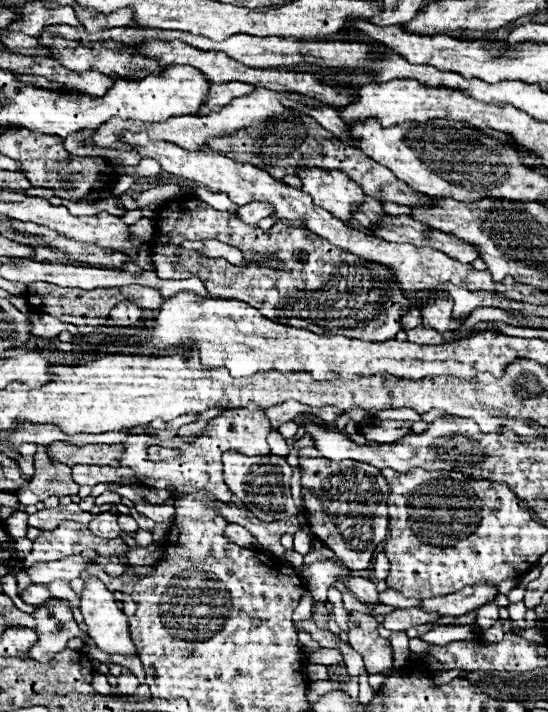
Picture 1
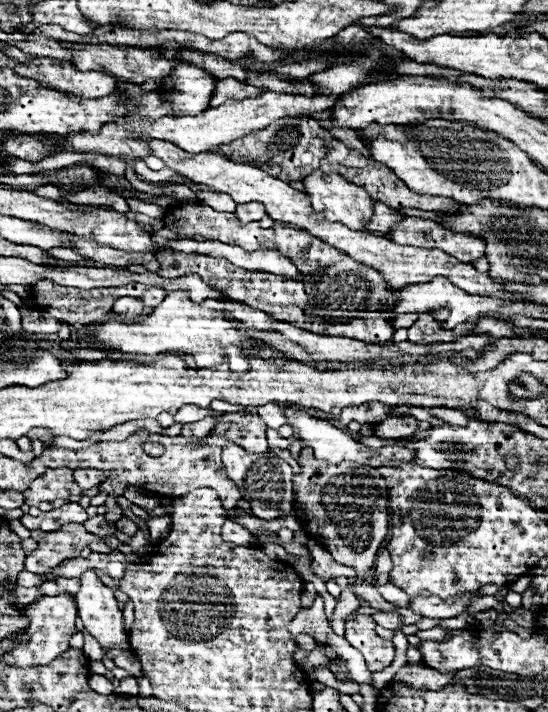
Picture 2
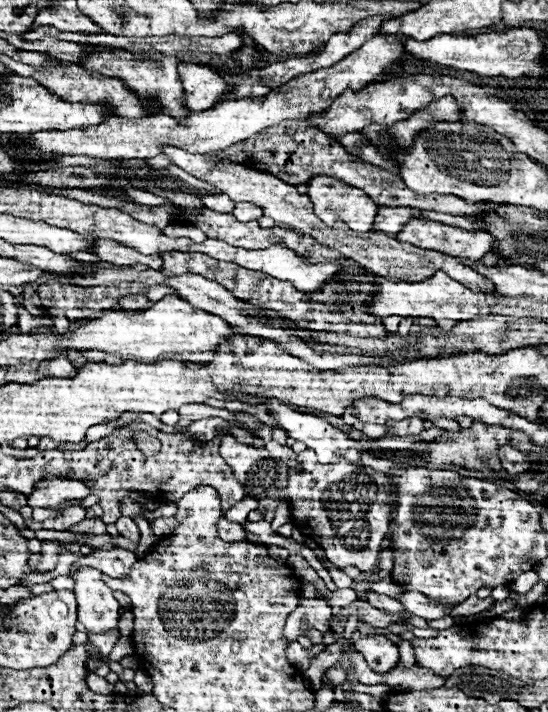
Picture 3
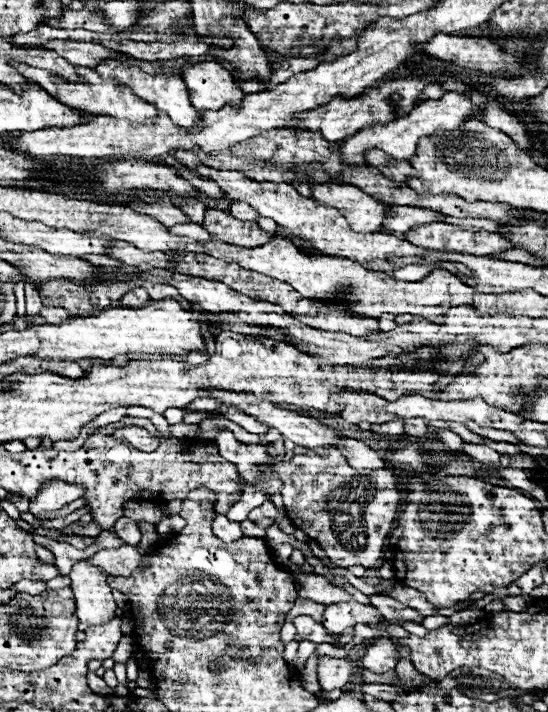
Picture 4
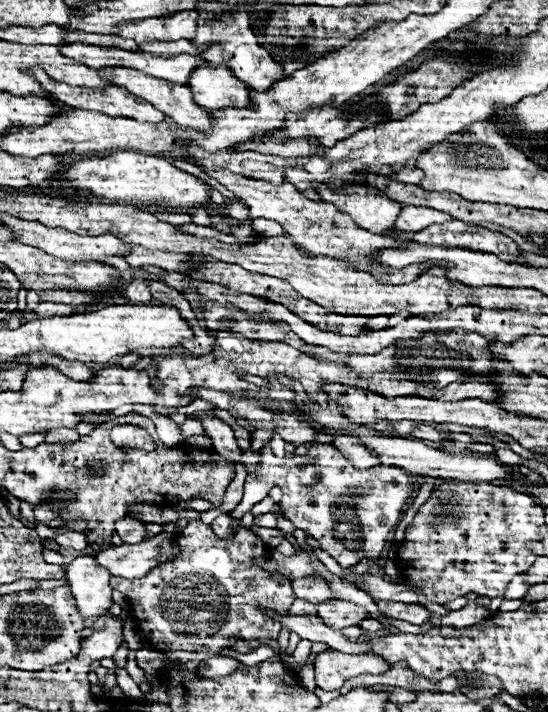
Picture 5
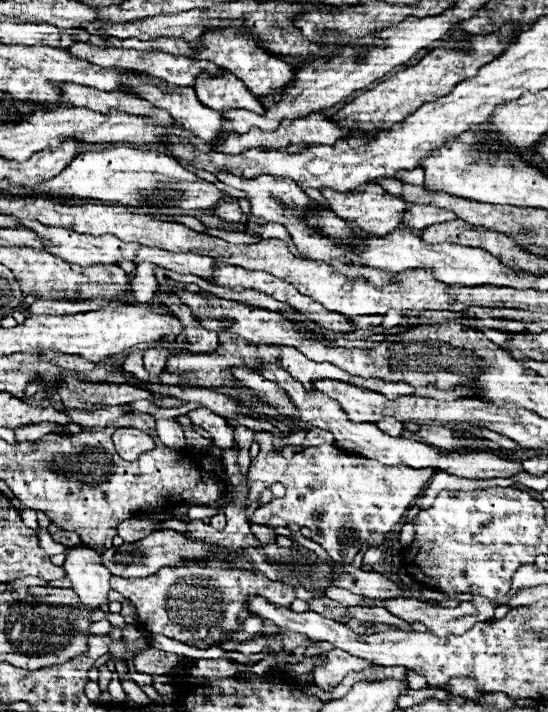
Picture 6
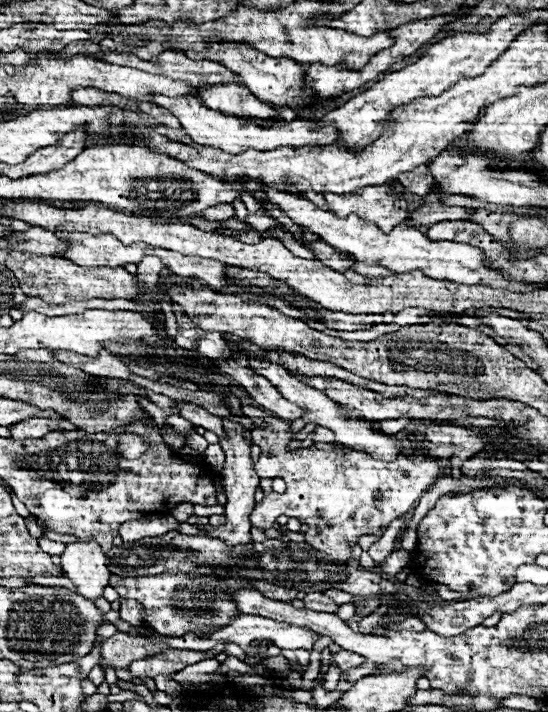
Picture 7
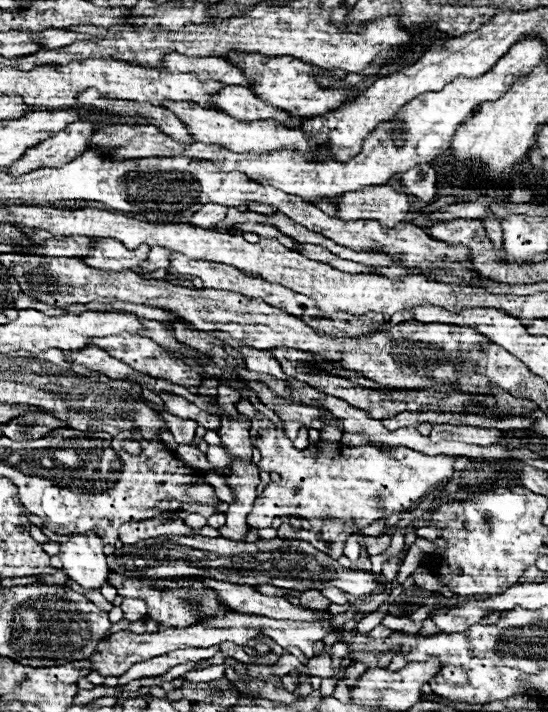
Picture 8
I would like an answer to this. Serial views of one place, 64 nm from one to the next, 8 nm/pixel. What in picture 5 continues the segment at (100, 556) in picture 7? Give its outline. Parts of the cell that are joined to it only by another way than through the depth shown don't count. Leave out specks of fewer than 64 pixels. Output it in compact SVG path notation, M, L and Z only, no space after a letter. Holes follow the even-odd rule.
M80 556L68 566L66 578L68 578L68 586L72 588L72 594L76 598L76 606L78 606L78 612L82 618L106 616L106 612L112 606L112 588L108 584L110 572L106 568L100 568L96 564L96 560L92 560L92 556Z

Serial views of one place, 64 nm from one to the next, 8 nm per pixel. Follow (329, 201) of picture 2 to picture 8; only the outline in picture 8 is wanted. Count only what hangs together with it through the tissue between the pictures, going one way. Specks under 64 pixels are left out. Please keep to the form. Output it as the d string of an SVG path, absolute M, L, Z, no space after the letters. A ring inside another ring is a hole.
M398 184L366 186L360 192L348 192L334 206L336 216L342 220L376 220L384 228L394 228L410 210L408 196Z

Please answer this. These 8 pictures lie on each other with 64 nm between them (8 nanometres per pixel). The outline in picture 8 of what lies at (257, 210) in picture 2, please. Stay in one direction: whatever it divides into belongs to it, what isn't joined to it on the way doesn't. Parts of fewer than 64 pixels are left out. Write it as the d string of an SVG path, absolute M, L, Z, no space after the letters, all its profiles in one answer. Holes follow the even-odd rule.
M208 204L204 206L200 212L196 212L196 216L192 216L192 224L194 226L202 226L202 228L210 228L216 222L222 222L228 214L226 206L216 206L216 204Z

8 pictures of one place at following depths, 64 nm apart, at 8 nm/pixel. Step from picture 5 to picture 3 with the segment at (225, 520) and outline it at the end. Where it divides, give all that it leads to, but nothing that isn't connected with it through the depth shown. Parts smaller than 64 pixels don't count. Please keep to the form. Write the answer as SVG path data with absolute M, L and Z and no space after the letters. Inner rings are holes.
M222 518L222 520L218 522L218 534L220 534L220 538L222 538L224 542L244 542L244 540L248 540L242 524L230 522L230 520L226 520L226 518Z

